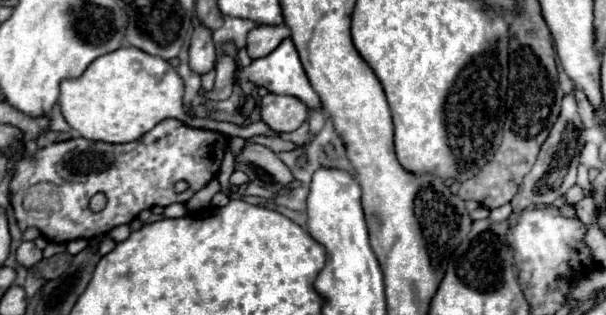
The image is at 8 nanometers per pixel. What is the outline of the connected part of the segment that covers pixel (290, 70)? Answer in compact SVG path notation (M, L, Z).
M286 38L274 52L270 52L270 56L252 60L252 64L248 68L244 68L242 74L244 74L246 80L254 82L256 86L264 86L268 92L274 92L274 94L280 94L280 96L294 96L294 98L302 100L308 110L322 110L320 96L314 92L308 76L304 74L302 62L300 62L298 52L296 52L290 38Z

